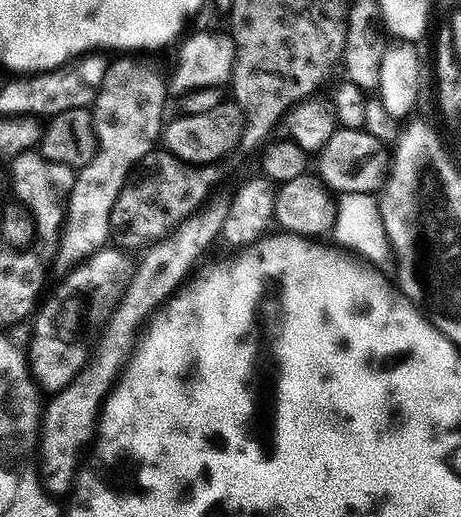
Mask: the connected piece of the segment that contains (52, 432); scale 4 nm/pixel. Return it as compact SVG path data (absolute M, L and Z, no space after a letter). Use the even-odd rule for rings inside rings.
M209 202L198 208L192 216L181 221L165 239L148 245L140 253L142 256L137 264L137 270L133 277L132 274L128 277L129 285L126 286L117 309L110 314L109 325L106 326L97 349L94 352L92 349L91 359L67 387L60 388L48 397L49 405L46 406L45 412L40 413L41 430L35 455L36 471L41 478L41 487L50 496L61 498L72 489L77 470L81 467L83 457L95 439L99 409L105 403L109 391L117 383L121 369L129 361L133 345L136 344L143 325L153 315L155 309L159 308L182 283L180 280L185 275L184 280L190 275L194 269L193 263L200 258L205 247L213 239L215 241L218 239L225 221L226 205L213 203Z

